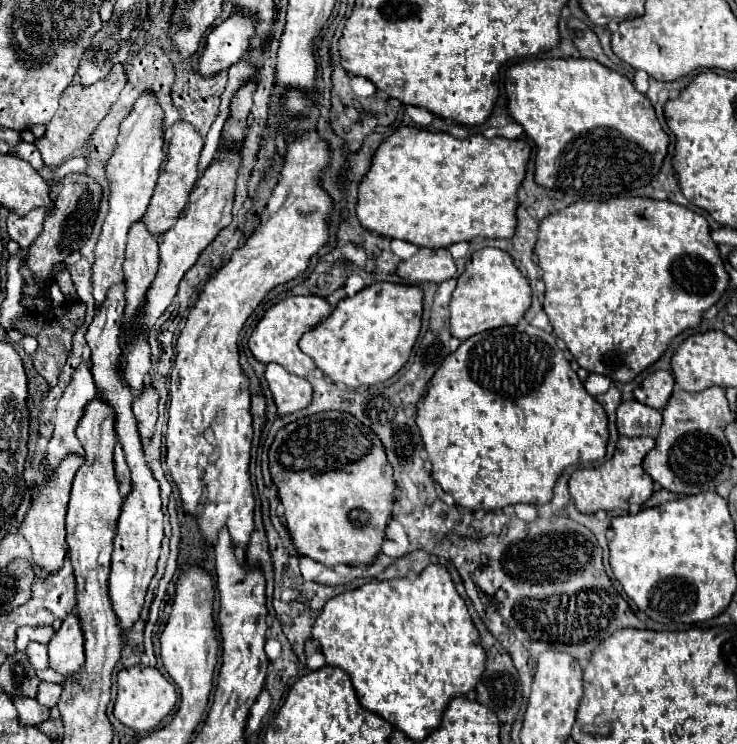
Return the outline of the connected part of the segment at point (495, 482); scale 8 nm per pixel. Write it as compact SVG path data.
M520 322L516 326L502 326L502 328L494 328L476 336L470 336L468 340L464 340L460 344L460 348L446 356L442 366L434 372L432 380L428 382L428 390L424 394L424 398L416 404L418 412L416 412L416 424L420 428L422 434L422 442L424 442L424 450L428 452L428 460L432 464L432 478L442 486L444 492L452 494L454 502L458 506L464 506L468 510L496 510L496 508L504 508L510 504L518 504L518 502L526 502L526 504L548 504L552 500L552 488L558 480L558 476L562 474L562 470L566 466L578 464L583 458L584 464L589 464L595 460L595 454L600 454L600 458L604 458L606 454L606 442L608 442L608 418L606 412L602 408L602 404L590 396L582 382L578 380L576 372L570 368L570 362L564 358L562 350L556 344L556 338L540 328L534 328L526 322Z

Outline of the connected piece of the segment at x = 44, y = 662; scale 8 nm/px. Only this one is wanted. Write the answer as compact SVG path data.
M30 642L30 646L24 650L28 654L30 664L40 670L40 668L48 668L48 646L40 644L40 642Z

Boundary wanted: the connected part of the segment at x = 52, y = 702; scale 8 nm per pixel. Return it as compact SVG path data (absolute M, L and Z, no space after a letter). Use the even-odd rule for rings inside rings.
M40 682L36 700L38 700L42 706L52 708L52 706L56 706L56 704L58 704L60 694L62 694L62 686L60 686L60 684L48 684L48 682Z

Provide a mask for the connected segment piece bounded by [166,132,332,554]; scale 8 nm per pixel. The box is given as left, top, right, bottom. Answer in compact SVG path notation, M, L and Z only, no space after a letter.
M304 132L302 136L298 136L296 140L288 142L286 144L286 162L284 162L284 168L280 172L280 180L264 208L264 212L260 214L260 224L254 228L252 236L246 240L244 246L236 248L230 262L224 264L204 286L202 286L202 292L194 304L194 308L190 310L188 318L186 318L186 326L182 328L180 336L178 336L178 342L176 342L176 360L174 360L174 366L172 366L172 374L170 374L170 406L168 406L168 412L170 412L170 418L168 418L168 430L166 430L166 466L170 470L170 476L174 480L174 484L178 486L180 490L180 498L182 498L182 510L192 514L196 520L198 520L198 528L202 532L202 540L204 544L208 546L216 546L216 540L218 540L218 532L222 528L228 528L230 532L230 538L232 538L232 546L234 546L234 552L242 554L250 542L250 534L254 532L254 522L252 522L252 512L254 512L254 494L252 494L252 484L250 484L250 474L248 474L248 464L250 464L250 442L252 442L252 416L250 416L250 392L248 392L248 378L242 374L242 368L238 364L238 334L246 322L246 318L252 314L252 310L262 302L262 298L278 284L284 284L292 278L296 278L298 274L302 274L310 262L310 256L316 254L322 246L326 246L328 242L328 224L326 224L326 218L332 210L332 200L330 196L318 186L318 178L320 178L320 172L328 166L328 144L322 142L318 138L318 132Z

